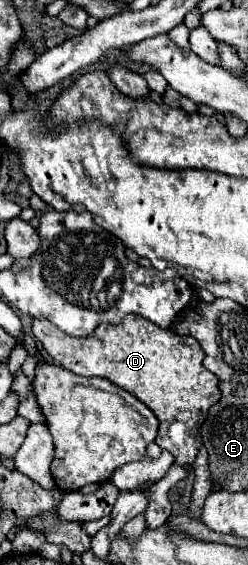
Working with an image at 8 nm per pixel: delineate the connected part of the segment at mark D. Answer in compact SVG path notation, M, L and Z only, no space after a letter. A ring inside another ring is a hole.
M126 315L122 323L100 323L94 335L72 337L46 319L32 319L32 333L42 349L64 369L90 377L104 377L138 397L160 421L156 443L168 449L178 465L192 465L198 453L200 425L212 403L220 399L218 377L202 367L202 347L190 337L162 329L140 315Z

